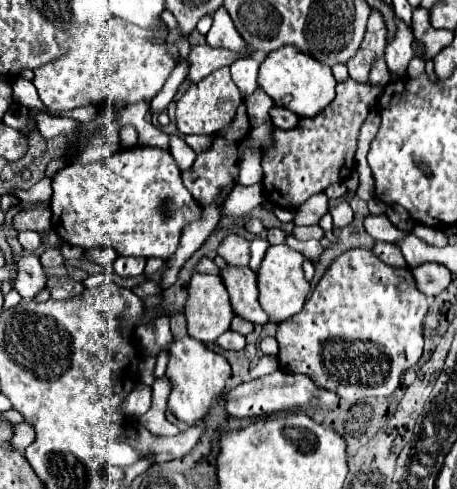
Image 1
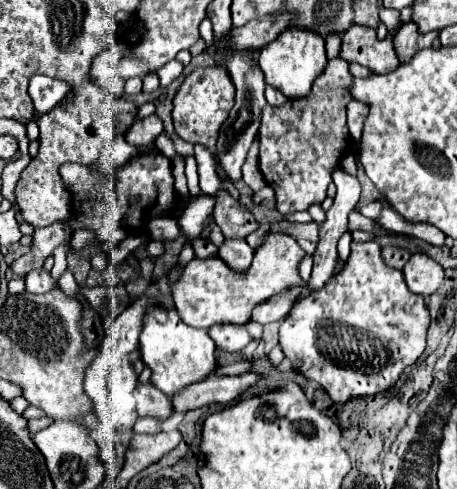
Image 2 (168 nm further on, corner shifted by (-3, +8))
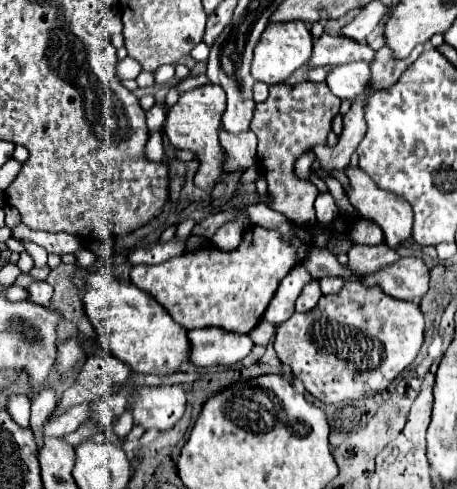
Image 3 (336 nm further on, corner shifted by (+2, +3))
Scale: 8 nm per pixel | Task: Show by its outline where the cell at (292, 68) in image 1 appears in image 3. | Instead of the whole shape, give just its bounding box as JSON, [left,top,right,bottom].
[251,21,313,85]

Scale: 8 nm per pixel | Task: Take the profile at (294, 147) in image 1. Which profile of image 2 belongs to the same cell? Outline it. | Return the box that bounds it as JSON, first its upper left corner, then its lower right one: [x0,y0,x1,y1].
[260,58,352,214]

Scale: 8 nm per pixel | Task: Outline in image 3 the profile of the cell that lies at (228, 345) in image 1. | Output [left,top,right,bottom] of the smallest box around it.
[187,327,255,367]

